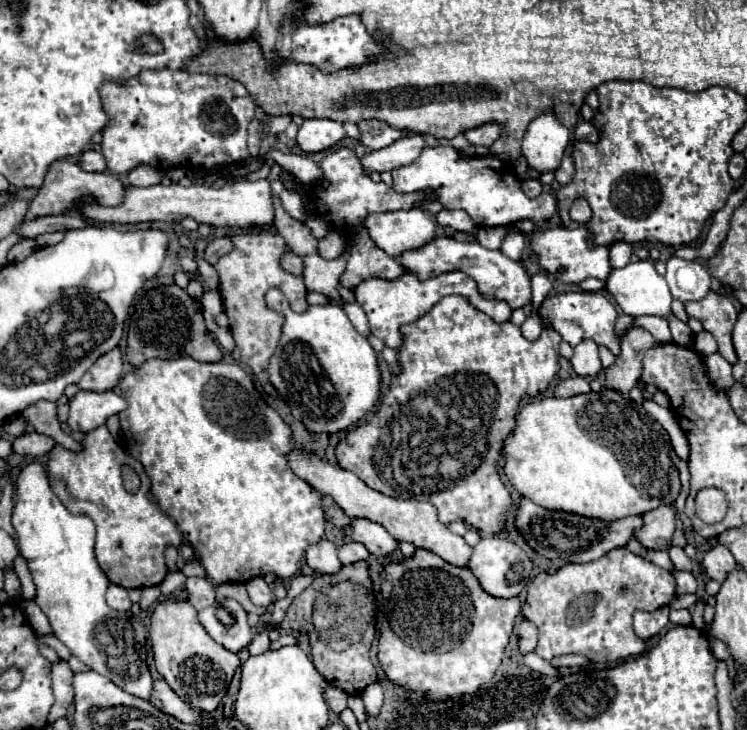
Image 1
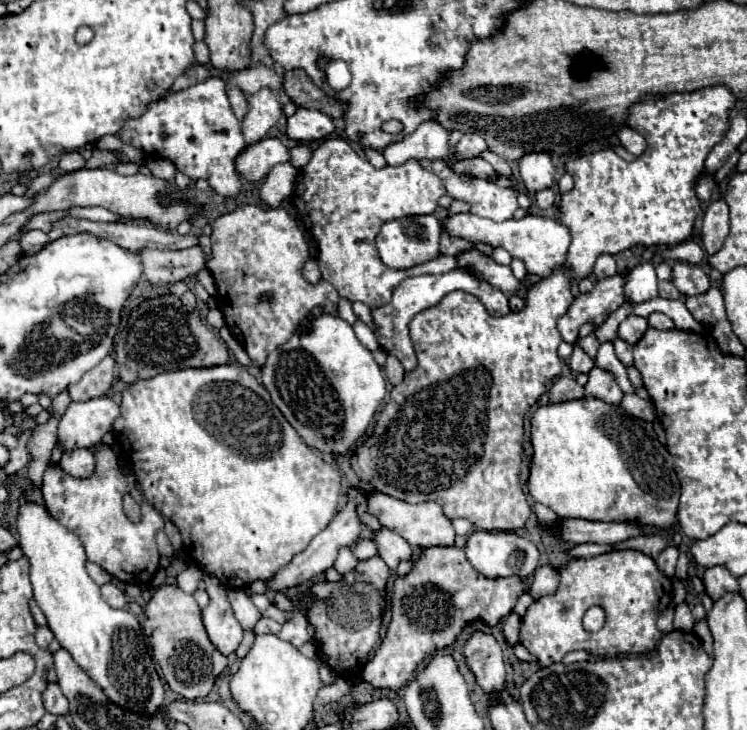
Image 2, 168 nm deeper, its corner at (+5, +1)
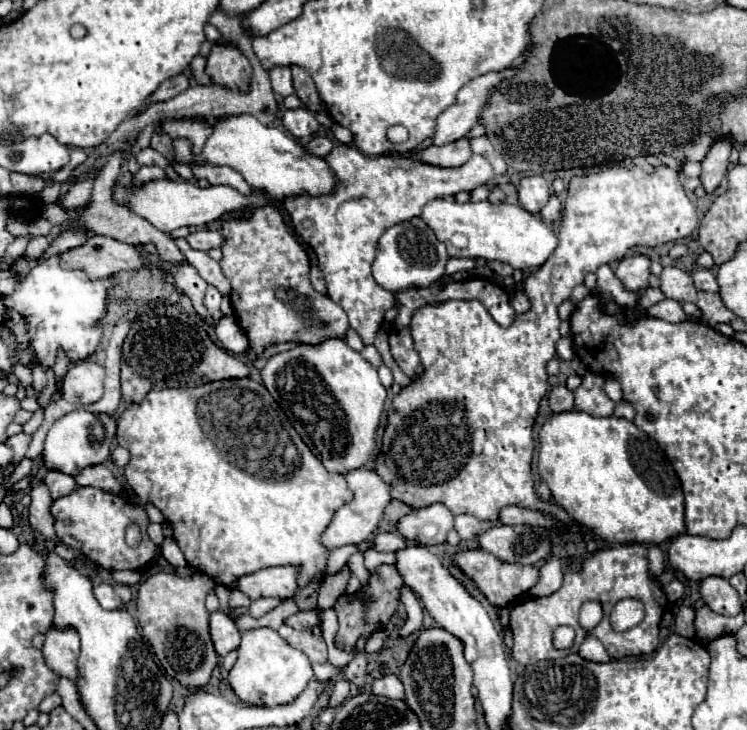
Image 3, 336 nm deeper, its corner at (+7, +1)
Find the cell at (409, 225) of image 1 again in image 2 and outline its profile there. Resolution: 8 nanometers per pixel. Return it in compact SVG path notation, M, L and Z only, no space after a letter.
M433 214L425 216L405 216L397 220L389 220L381 226L375 244L381 254L381 260L391 268L409 268L439 256L439 234L441 222Z

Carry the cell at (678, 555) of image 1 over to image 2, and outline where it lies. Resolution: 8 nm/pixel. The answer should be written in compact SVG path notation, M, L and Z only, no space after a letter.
M667 546L667 548L657 556L655 564L657 564L657 568L659 568L663 574L667 574L669 578L673 578L673 576L675 576L677 556L679 556L679 550L677 550L675 546Z

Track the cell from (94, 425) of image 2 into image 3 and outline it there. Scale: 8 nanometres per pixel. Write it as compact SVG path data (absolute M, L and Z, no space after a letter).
M75 410L71 414L65 414L51 426L47 434L45 448L43 448L45 468L57 470L69 476L77 476L87 466L103 464L111 456L111 446L115 442L115 430L117 430L117 424L107 414L91 414L87 410Z

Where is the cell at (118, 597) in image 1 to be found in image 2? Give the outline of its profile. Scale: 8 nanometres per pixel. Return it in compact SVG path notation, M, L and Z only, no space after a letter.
M105 584L101 586L101 594L105 598L105 602L111 606L111 608L123 608L127 604L127 596L123 594L123 590L115 584Z

